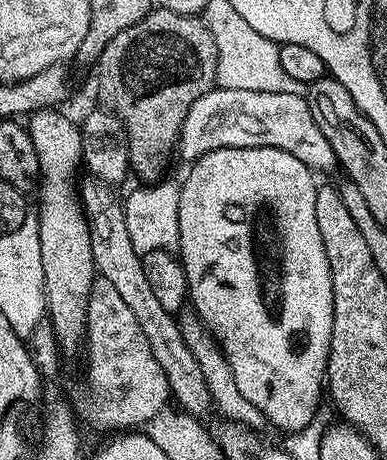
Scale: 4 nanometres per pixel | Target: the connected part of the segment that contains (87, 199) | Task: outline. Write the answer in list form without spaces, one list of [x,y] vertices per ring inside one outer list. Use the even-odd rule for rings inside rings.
[[[87,180],[81,183],[80,197],[82,199],[82,213],[86,215],[86,223],[90,229],[92,240],[92,256],[94,257],[94,269],[128,304],[132,316],[140,320],[140,328],[148,340],[148,346],[152,348],[152,354],[164,368],[164,376],[170,385],[173,401],[182,407],[187,413],[202,416],[206,409],[211,409],[210,389],[206,383],[204,372],[200,372],[200,364],[196,356],[188,348],[188,344],[182,335],[179,319],[175,315],[164,312],[159,298],[152,292],[148,284],[148,276],[144,276],[144,264],[142,255],[132,248],[132,236],[128,236],[128,224],[126,223],[126,207],[121,197],[114,195],[115,187],[105,182]]]

